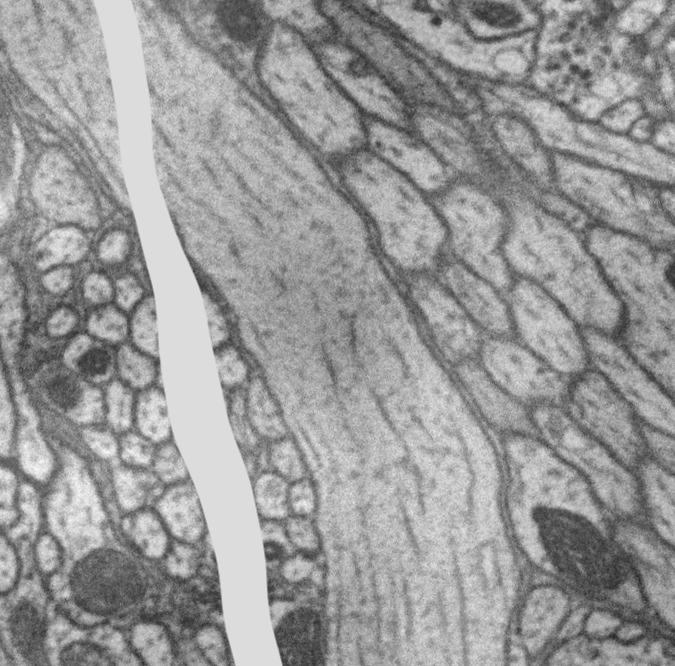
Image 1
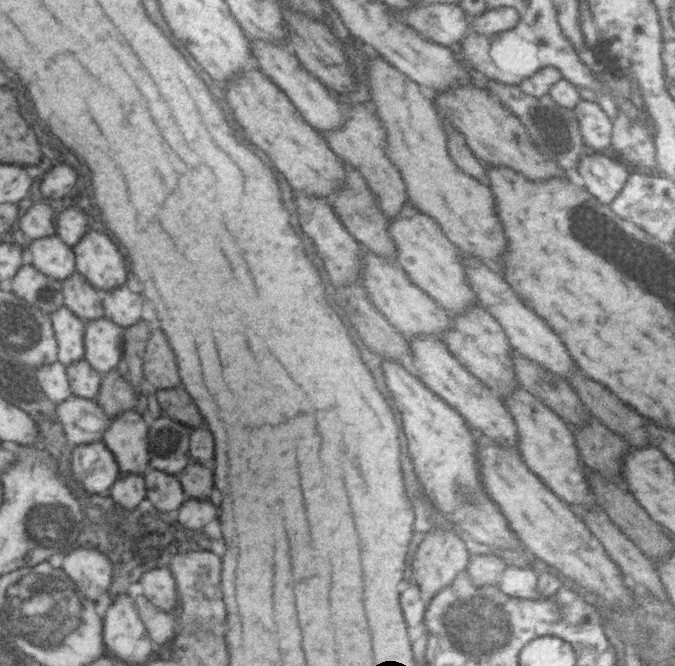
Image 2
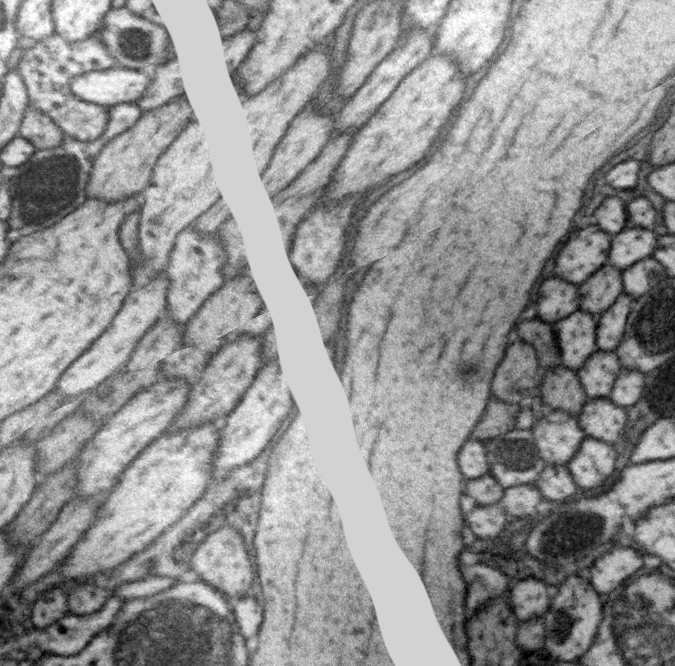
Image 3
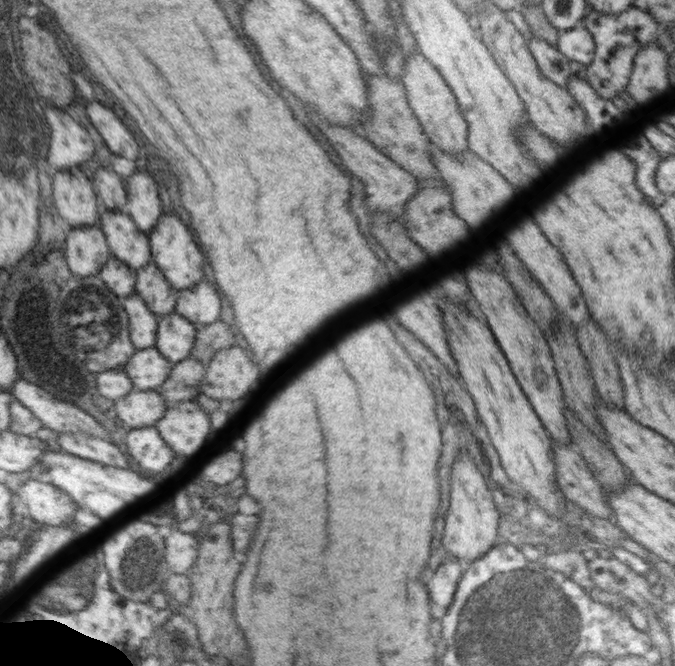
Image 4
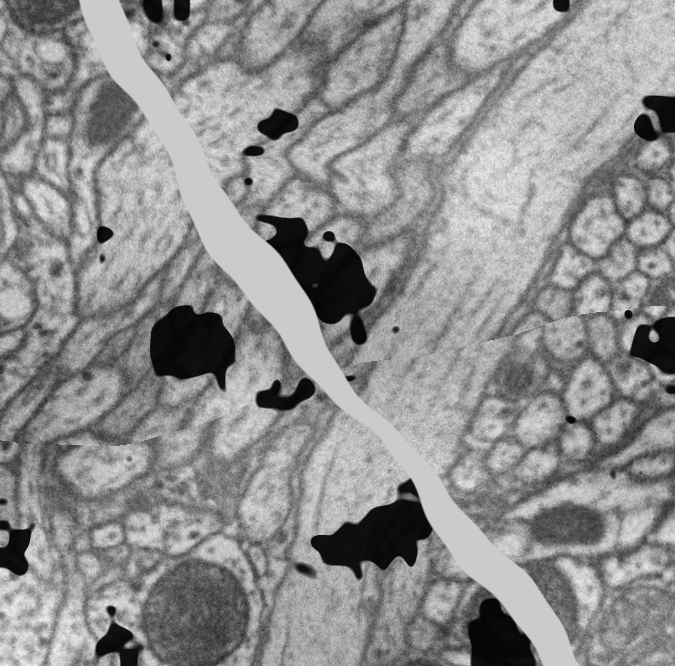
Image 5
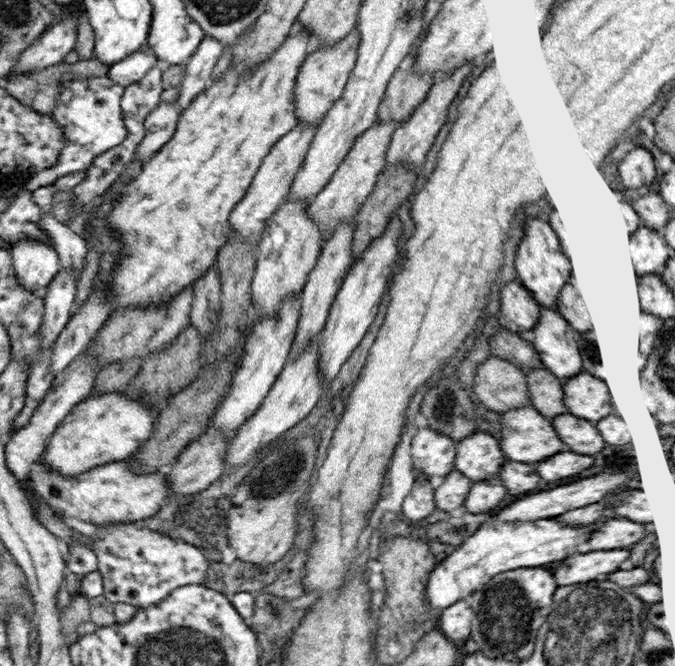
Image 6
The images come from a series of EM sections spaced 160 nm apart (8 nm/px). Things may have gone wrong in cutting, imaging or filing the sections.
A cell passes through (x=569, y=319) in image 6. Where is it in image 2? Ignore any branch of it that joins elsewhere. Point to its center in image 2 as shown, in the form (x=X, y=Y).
(x=85, y=303)

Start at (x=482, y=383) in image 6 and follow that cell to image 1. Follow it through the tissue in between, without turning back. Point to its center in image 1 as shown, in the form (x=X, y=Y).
(x=260, y=410)

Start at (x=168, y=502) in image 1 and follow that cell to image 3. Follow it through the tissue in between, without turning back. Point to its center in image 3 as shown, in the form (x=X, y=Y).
(x=558, y=436)

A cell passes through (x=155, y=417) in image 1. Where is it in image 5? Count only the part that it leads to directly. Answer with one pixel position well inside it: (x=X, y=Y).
(x=593, y=302)

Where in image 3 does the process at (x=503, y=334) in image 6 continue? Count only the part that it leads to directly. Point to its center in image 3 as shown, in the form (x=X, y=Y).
(x=537, y=334)

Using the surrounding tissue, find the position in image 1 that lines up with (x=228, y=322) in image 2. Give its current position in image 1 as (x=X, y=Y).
(x=327, y=367)

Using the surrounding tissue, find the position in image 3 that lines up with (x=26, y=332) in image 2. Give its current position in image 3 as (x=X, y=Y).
(x=655, y=334)

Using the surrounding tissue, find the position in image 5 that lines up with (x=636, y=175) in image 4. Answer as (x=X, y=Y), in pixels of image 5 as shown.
(x=87, y=197)

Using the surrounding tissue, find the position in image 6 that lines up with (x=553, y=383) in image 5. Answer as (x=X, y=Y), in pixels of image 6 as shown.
(x=492, y=437)

